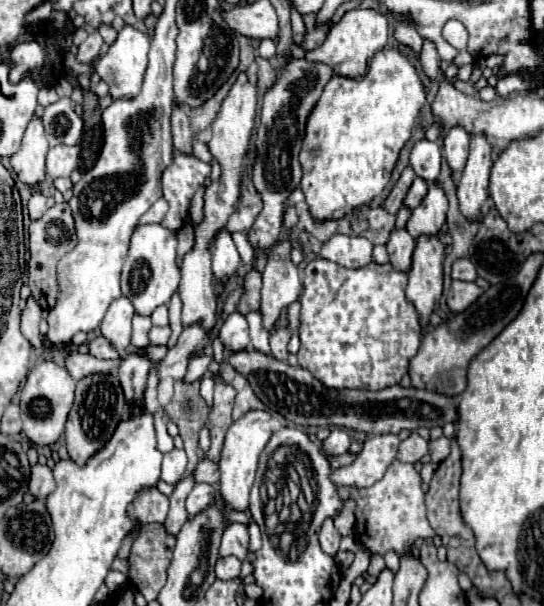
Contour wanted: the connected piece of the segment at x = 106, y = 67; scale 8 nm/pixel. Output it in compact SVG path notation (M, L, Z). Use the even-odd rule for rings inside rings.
M125 24L123 30L117 34L117 40L105 52L105 56L95 62L93 70L109 84L109 94L113 98L131 98L131 96L135 96L141 90L145 68L147 68L149 44L151 44L151 36L149 34Z

